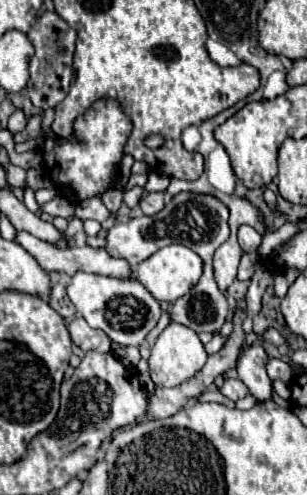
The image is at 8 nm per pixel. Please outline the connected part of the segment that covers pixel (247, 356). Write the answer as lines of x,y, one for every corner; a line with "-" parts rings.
253,345
249,347
239,363
237,363
237,373
239,379
249,387
251,395
257,401
267,401
271,399
272,381
267,377
265,371
265,363
267,363
267,353
263,347

